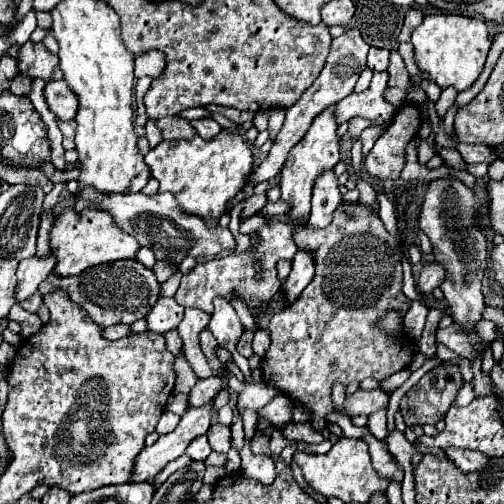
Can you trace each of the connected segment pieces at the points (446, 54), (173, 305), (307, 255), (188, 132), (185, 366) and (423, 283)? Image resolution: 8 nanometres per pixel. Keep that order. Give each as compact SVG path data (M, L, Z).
M434 14L426 16L424 22L414 30L412 44L416 48L416 64L428 74L440 88L454 86L458 92L470 88L480 76L492 40L488 28L478 18L468 18L460 14Z
M160 298L146 316L148 330L158 332L158 334L174 330L178 328L182 314L184 314L184 308L174 298Z
M298 252L292 260L292 272L290 276L286 278L286 282L282 284L282 288L286 290L286 296L288 296L288 302L294 302L300 292L310 284L310 280L314 278L314 252Z
M178 114L156 120L156 126L162 130L164 140L190 140L196 136L194 126L190 126L190 122Z
M180 350L180 354L176 356L174 372L176 372L176 390L188 394L188 390L198 382L198 378L196 378L196 374L194 374L190 362L186 362L184 350Z
M426 262L422 264L422 270L420 270L420 276L418 276L418 282L416 282L416 288L422 296L428 296L434 288L438 288L442 284L446 276L446 270L436 264L436 262Z

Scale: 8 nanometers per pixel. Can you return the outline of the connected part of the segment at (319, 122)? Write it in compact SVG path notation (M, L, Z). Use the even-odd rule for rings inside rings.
M332 106L326 108L322 114L318 114L318 118L314 118L310 130L306 132L306 136L290 150L288 160L282 166L280 172L280 190L282 190L282 202L286 202L290 206L288 210L288 218L290 222L298 220L298 226L306 226L308 216L310 216L310 200L312 200L312 188L318 176L322 176L326 170L332 170L340 156L338 156L338 136L336 136L336 122L334 122L334 114L332 114Z

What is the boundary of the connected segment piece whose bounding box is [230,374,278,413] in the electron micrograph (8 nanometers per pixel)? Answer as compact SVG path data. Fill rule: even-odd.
M230 374L230 390L234 390L238 394L238 413L241 413L240 410L254 410L254 412L258 412L260 408L264 408L270 400L274 400L278 396L278 390L272 388L272 386L266 386L264 382L244 384L232 374Z

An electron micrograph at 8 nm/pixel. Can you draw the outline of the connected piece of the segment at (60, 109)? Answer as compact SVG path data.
M50 80L44 86L44 98L50 112L58 120L72 120L78 110L78 100L64 80Z

